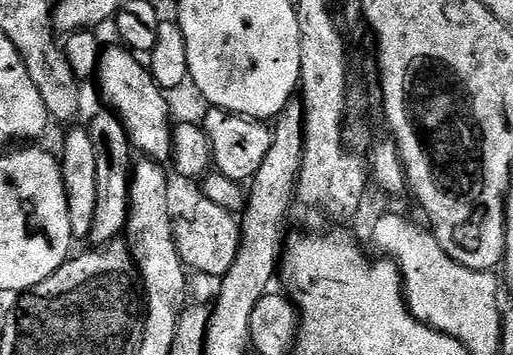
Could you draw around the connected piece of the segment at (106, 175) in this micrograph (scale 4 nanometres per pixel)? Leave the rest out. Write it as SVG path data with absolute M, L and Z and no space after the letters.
M114 112L99 113L89 124L93 147L97 151L97 208L93 215L90 244L102 247L109 241L120 240L127 228L127 215L131 206L131 171L133 146L127 129Z

